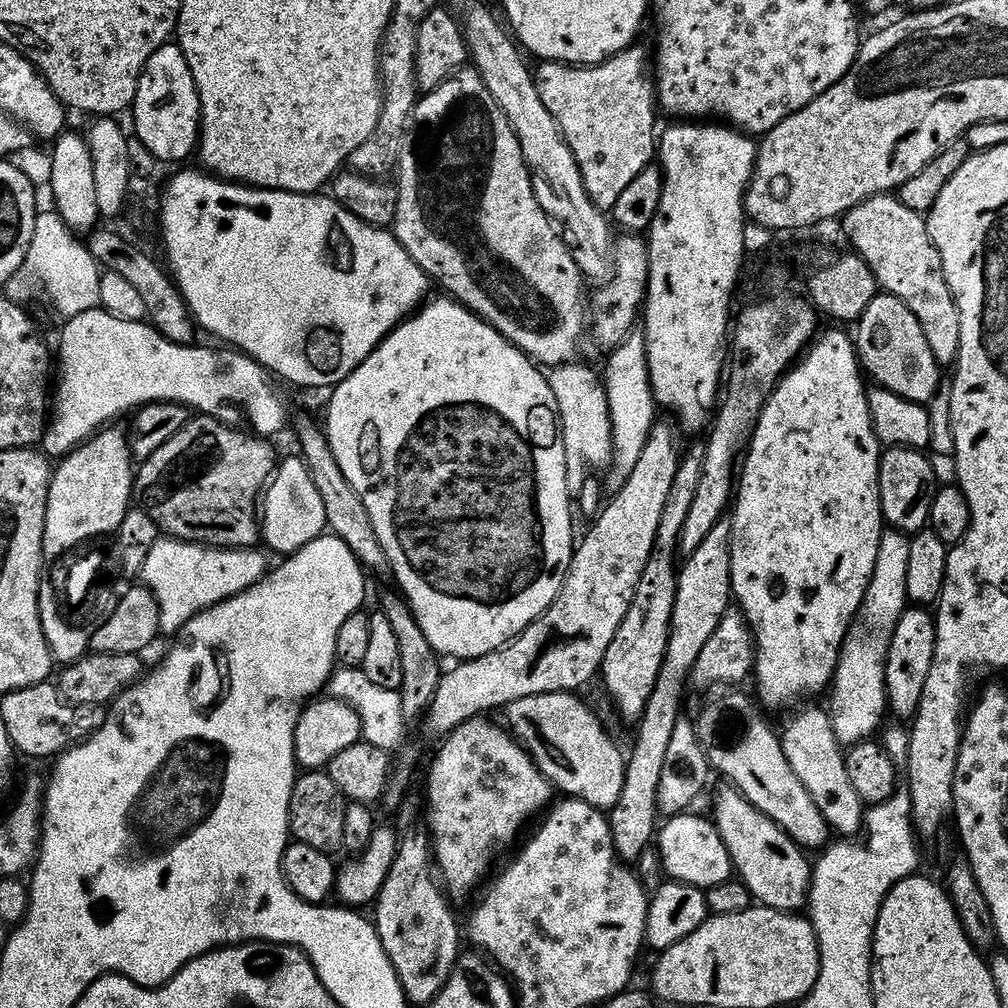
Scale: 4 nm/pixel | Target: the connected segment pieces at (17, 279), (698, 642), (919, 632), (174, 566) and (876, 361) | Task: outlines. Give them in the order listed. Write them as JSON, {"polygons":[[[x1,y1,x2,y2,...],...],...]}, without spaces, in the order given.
{"polygons":[[[40,210,36,213,36,229,26,258,8,281,6,292,9,297,20,302,36,291,41,292,52,303,53,310,60,318,77,316,99,305,98,282,101,271,96,259,88,252,87,243,74,234,68,223,54,210]],[[729,513,720,516,709,534,681,563,676,577,674,610,671,612,666,654,655,679,654,689,637,721,636,736,625,759,625,776,620,796,607,813,611,842,616,856,623,863,632,864,646,850,656,830,657,786,665,765,667,743,674,726,680,719,680,698,684,684,692,674,692,666,701,653,702,646,721,621,722,614,732,604,730,554,732,518]],[[924,606,905,607,903,614,890,634,890,646,886,650,884,663,884,689,886,708,896,716,911,718,916,715,918,702,922,698,922,686,926,686,926,674,930,674,930,662,934,662,936,622,933,613]],[[158,539,146,556,145,564,142,565,138,576,143,587,150,589,158,602,160,632,179,633,181,626,190,618,194,618,194,614,246,590,252,584,257,584,265,576,266,567,264,568,263,554,256,551,255,547,210,548,207,544,192,544,189,540]],[[877,294,869,305,866,306,859,319,854,324,854,343,856,355,860,361,860,367,869,377,873,376,875,383,886,390,894,390,907,400,913,400,915,404,927,405,928,399,936,392,940,384,941,365,937,364,930,345,926,342,926,334,922,334,922,326,914,314,902,303,897,296]]]}

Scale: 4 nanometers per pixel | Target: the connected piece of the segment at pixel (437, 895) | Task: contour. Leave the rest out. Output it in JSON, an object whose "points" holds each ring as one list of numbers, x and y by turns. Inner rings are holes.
{"points":[[403,808,399,809,399,811,401,810,400,826,398,824,400,837,396,854,374,901,376,910,374,914,372,913,372,921,376,926,376,933,379,935,383,949,386,950,391,964,396,970,396,976,403,986,405,999,413,1005,424,1006,436,996,438,990,443,986,456,963,456,957,460,954,458,926,452,918,452,912,448,906,449,901,436,877,434,860,431,855,431,839,427,833,425,821,416,820,414,809]]}

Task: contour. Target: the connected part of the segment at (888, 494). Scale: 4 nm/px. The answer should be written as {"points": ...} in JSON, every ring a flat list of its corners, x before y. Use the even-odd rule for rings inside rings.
{"points":[[906,446,885,447,880,453,878,466,878,494,880,495,880,514,889,529,911,534,921,531,928,523,930,502,938,487,936,472,925,453,919,448]]}

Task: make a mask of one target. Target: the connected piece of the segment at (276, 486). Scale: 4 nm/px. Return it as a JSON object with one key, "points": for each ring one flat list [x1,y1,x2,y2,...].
{"points":[[293,454,279,461,272,479,268,481,262,499,258,504,258,519,263,543,268,543,279,554,291,554,298,551,306,542,325,531,326,510,322,498,314,487,314,478,310,478,308,467,299,455]]}

